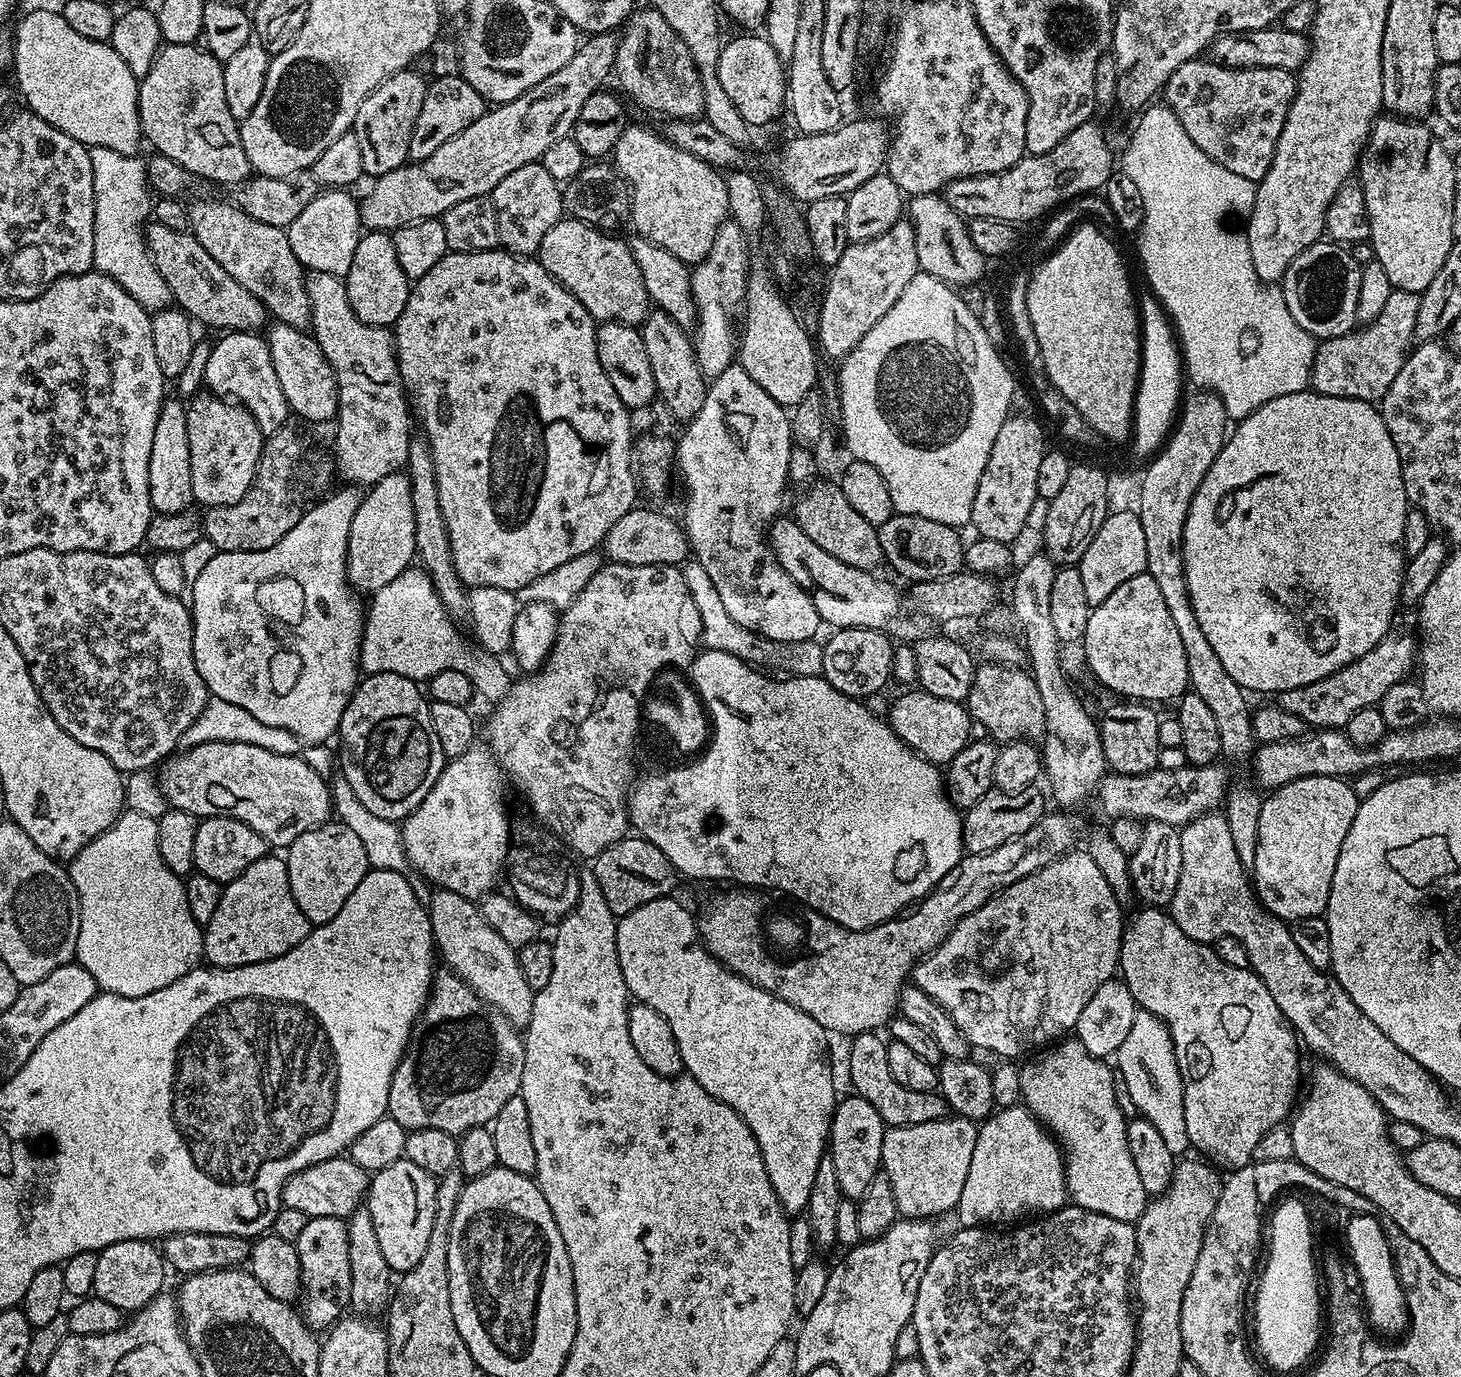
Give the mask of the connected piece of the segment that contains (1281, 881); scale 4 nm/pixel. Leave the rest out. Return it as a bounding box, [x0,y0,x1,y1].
[1250,776,1361,921]

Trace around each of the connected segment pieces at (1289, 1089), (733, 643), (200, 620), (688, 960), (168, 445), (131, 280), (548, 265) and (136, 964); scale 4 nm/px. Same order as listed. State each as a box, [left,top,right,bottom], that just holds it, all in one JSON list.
[[1118,906,1302,1170],[683,558,823,676],[190,486,366,745],[616,896,838,1214],[150,398,193,516],[89,147,173,312],[538,218,650,326],[70,810,204,998]]

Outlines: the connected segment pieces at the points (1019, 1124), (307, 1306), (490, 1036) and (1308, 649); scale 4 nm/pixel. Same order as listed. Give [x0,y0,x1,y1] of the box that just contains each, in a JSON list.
[[954,1107,1069,1228],[294,1218,350,1330],[387,970,524,1137],[1182,390,1409,694]]

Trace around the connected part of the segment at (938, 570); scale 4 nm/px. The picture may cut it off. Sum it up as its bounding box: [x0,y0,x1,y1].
[878,514,965,582]

